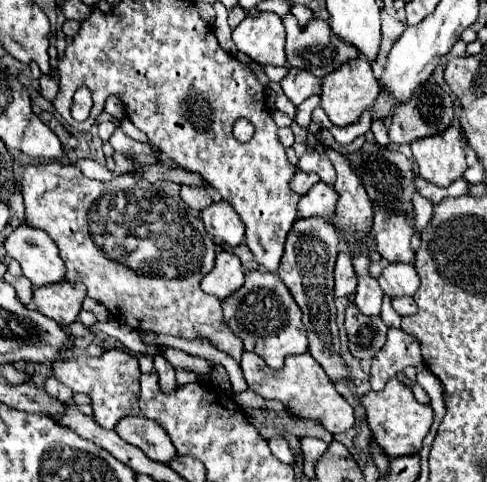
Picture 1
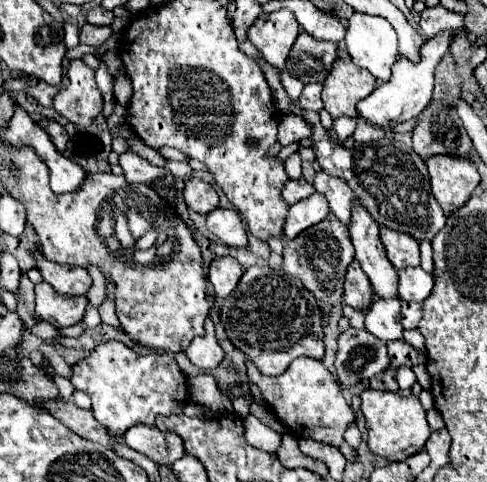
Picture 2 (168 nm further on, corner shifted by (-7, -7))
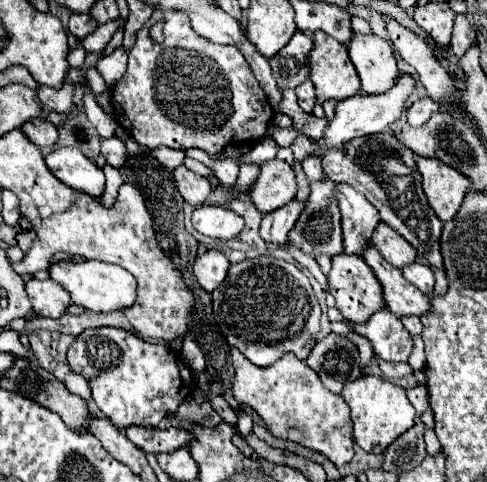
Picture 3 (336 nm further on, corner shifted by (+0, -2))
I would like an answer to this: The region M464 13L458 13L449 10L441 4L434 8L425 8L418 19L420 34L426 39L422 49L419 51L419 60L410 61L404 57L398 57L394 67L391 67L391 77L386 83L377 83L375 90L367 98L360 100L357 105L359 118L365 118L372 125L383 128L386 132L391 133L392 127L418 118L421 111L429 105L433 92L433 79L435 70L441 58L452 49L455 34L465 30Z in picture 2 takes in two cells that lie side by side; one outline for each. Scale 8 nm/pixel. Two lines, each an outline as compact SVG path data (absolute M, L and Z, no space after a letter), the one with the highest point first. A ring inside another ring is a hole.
M441 4L434 8L425 8L421 12L421 17L418 19L420 34L425 39L434 38L441 31L452 31L453 34L458 34L465 30L464 13L458 13L454 10L449 10Z
M441 31L434 38L426 39L419 51L419 60L410 61L404 57L398 57L394 67L391 67L390 79L386 83L377 83L371 95L358 102L359 118L365 118L372 125L383 128L388 133L392 132L394 125L411 118L418 118L432 99L433 79L437 65L441 62L441 58L452 49L455 39L452 31Z

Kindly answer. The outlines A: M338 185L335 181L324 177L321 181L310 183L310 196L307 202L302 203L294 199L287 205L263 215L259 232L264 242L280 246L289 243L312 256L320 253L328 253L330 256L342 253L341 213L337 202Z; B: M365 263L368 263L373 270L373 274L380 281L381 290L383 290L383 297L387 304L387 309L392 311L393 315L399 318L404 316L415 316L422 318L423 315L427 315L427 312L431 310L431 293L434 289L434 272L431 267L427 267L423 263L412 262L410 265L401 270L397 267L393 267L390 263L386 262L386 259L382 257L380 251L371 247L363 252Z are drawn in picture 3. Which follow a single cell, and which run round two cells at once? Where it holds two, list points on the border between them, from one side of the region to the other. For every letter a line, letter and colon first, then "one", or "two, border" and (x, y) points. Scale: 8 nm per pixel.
A: two, border (305, 203), (299, 217), (287, 232), (287, 240), (289, 242)
B: two, border (401, 269), (401, 273), (405, 278), (430, 296)

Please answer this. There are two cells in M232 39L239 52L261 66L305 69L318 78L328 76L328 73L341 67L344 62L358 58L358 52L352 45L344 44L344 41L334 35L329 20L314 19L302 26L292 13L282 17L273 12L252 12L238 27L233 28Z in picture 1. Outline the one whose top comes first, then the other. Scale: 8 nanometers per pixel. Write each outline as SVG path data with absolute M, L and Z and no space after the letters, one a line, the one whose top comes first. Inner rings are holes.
M252 12L233 28L232 39L239 52L259 65L287 67L282 16L273 12Z
M288 13L283 17L283 25L286 31L285 60L289 68L305 69L315 77L323 78L344 62L358 58L358 52L352 45L344 44L344 41L334 35L329 20L314 19L302 26L292 13Z

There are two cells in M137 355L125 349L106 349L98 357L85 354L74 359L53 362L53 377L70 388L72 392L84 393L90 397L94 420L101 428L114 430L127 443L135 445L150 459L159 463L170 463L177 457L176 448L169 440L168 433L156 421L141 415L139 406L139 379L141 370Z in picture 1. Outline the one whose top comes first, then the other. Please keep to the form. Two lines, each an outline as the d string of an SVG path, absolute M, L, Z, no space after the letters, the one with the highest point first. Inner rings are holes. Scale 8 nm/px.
M106 349L98 357L87 357L82 354L74 359L53 362L53 377L72 392L88 395L92 400L94 420L101 428L113 430L123 417L141 415L139 406L141 370L138 363L137 355L125 349Z
M145 415L123 417L113 430L121 439L135 445L145 456L159 463L168 464L177 457L176 448L169 440L168 433Z

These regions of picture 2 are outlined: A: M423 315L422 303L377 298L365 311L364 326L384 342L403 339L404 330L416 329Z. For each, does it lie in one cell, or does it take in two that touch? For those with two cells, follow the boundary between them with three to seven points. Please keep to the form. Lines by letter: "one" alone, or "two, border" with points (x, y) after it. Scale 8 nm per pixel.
A: two, border (400, 301), (399, 320), (404, 329)

